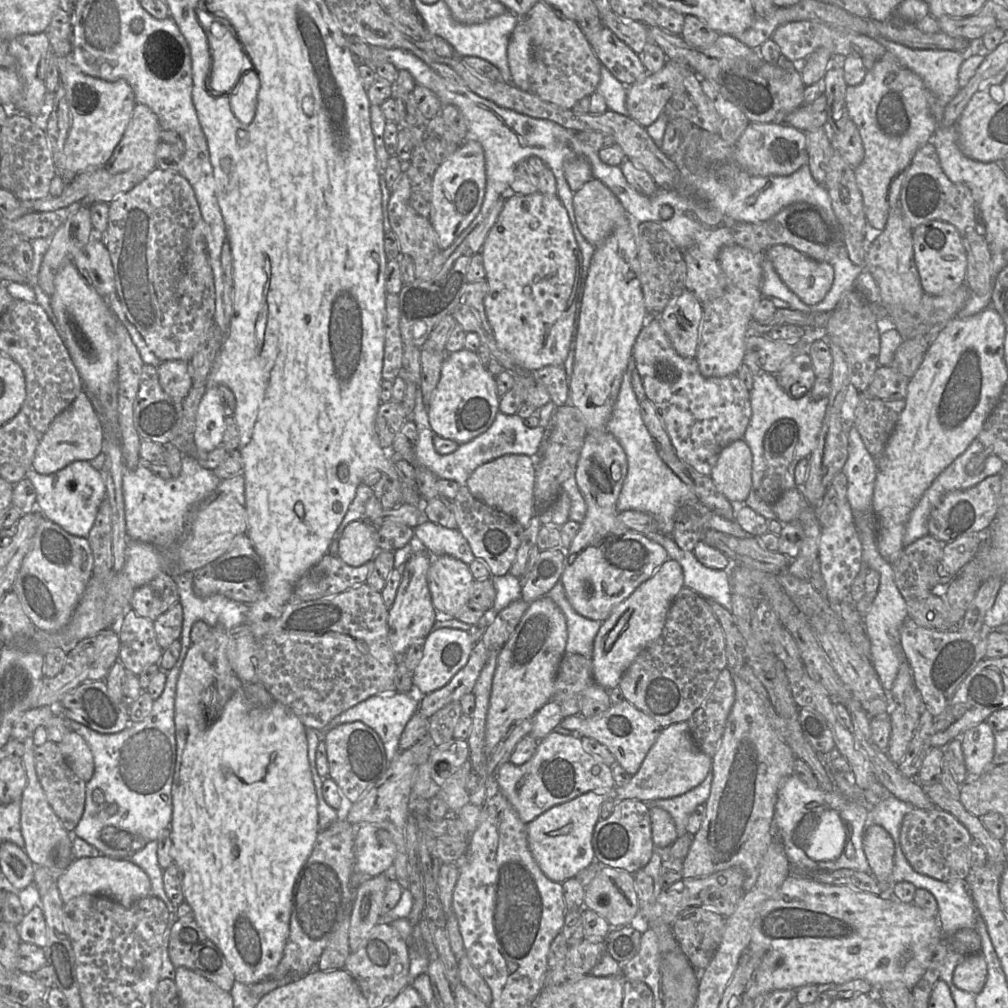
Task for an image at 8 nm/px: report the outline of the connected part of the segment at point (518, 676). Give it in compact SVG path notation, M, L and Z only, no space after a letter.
M543 596L529 604L497 657L485 724L485 753L490 756L515 723L532 719L553 697L559 664L566 653L566 619L554 601Z

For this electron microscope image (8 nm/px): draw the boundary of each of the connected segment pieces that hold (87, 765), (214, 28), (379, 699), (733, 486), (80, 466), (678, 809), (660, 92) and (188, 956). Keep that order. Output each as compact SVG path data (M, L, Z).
M69 731L56 744L73 772L87 783L94 774L95 766L93 754L84 738Z
M204 15L203 18L202 26L207 34L212 54L212 66L208 80L209 88L211 92L217 95L230 94L243 73L250 69L247 66L250 59L246 55L240 41L228 26L210 15Z
M386 692L374 695L333 718L325 727L324 732L328 732L343 723L360 721L372 728L379 735L383 742L387 760L390 763L399 754L401 734L413 714L419 710L419 706L420 702L406 693Z
M743 438L722 450L710 477L732 504L744 503L752 490L752 453Z
M76 461L56 473L43 475L28 469L28 478L36 491L36 509L71 535L87 538L98 509L106 497L103 475L89 461Z
M711 768L706 778L690 791L672 798L658 799L648 804L667 811L675 823L677 834L682 836L688 833L686 826L693 810L696 806L706 803L711 791L712 779L713 769Z
M666 60L659 72L648 73L642 80L627 86L628 116L644 127L651 125L677 92L687 69L690 68L685 63Z
M193 917L179 918L173 924L169 937L168 954L175 968L188 968L207 978L225 991L229 992L236 981L234 973L222 951L203 932Z

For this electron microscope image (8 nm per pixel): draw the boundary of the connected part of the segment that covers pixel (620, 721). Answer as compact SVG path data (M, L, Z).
M627 700L612 704L607 711L593 718L586 718L581 715L566 716L560 725L572 732L578 732L581 736L594 738L605 745L614 755L617 763L631 776L638 772L648 751L662 730L662 727L649 715L638 710Z

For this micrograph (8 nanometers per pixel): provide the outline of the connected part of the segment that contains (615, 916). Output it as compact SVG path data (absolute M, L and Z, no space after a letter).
M602 866L585 887L583 905L604 918L611 928L630 926L639 914L635 875L623 869Z

